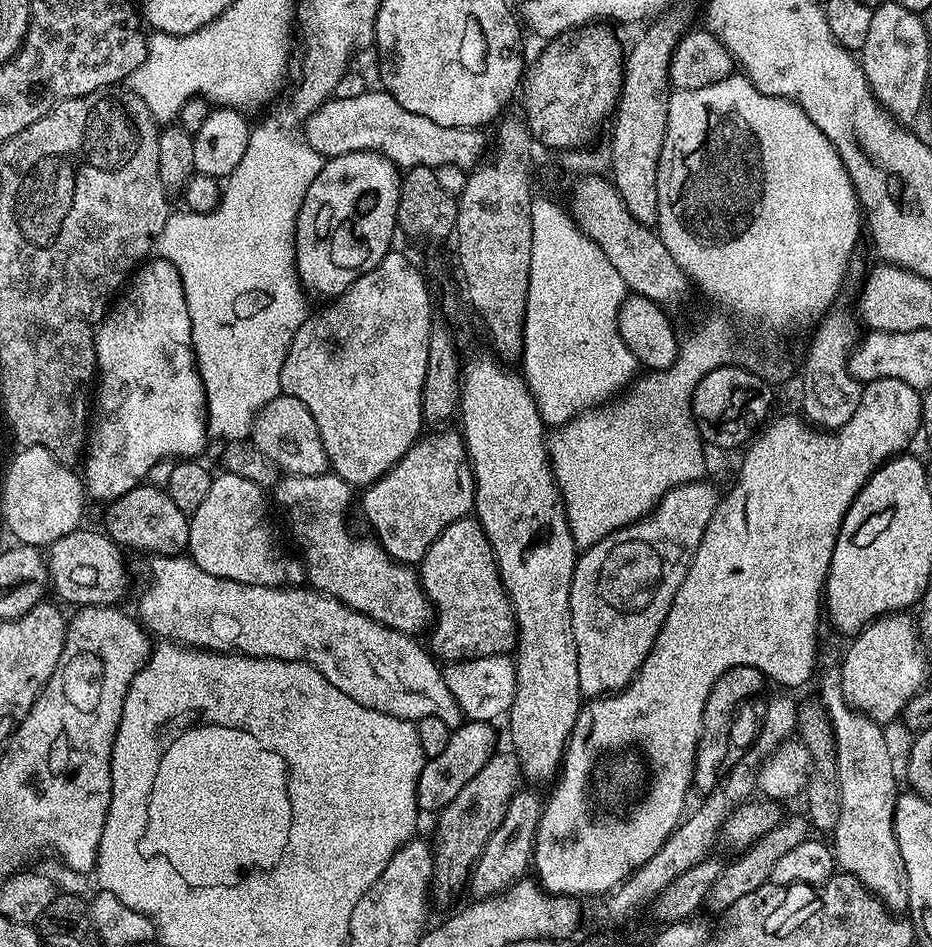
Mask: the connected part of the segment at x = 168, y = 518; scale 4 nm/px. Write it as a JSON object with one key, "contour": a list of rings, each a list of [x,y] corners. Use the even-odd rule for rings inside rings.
{"contour":[[[145,482],[139,488],[122,494],[122,498],[111,501],[104,512],[103,531],[121,549],[137,548],[152,556],[178,556],[188,546],[189,517],[168,497],[163,487],[151,488]]]}

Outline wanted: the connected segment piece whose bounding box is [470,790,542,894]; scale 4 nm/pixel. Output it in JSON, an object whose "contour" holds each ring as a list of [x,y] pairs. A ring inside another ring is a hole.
{"contour":[[[517,791],[508,804],[504,821],[499,828],[487,837],[484,853],[479,853],[470,872],[470,885],[476,892],[484,894],[500,894],[517,879],[516,876],[524,867],[529,867],[530,857],[534,852],[534,833],[540,822],[542,800],[532,792]],[[476,868],[476,869],[475,869]],[[516,876],[516,877],[515,877]]]}

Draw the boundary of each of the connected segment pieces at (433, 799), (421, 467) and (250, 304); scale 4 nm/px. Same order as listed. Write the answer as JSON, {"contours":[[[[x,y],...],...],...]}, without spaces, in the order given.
{"contours":[[[[464,722],[446,739],[443,750],[431,757],[420,771],[416,783],[416,802],[421,813],[439,813],[449,804],[460,788],[466,786],[486,766],[488,759],[494,754],[492,748],[496,744],[496,732],[488,722]]],[[[444,432],[429,444],[417,442],[385,476],[367,489],[364,516],[380,535],[378,544],[404,566],[416,566],[442,530],[474,508],[474,477],[461,437]]],[[[272,112],[260,125],[253,127],[248,133],[248,145],[246,154],[242,154],[242,162],[226,178],[220,193],[220,204],[213,212],[181,212],[173,211],[169,215],[166,226],[162,226],[162,234],[158,234],[155,251],[159,259],[168,260],[178,270],[182,278],[182,286],[186,294],[186,306],[190,310],[190,326],[192,327],[192,349],[196,355],[196,369],[204,383],[204,398],[206,401],[206,419],[208,422],[209,437],[216,436],[223,442],[240,442],[251,433],[254,418],[266,407],[275,396],[281,395],[280,375],[282,374],[282,362],[286,362],[286,354],[294,342],[294,334],[302,326],[302,322],[310,315],[308,308],[309,297],[300,283],[300,276],[296,272],[296,223],[298,214],[302,210],[302,202],[306,198],[306,190],[310,190],[310,182],[318,178],[322,170],[325,157],[309,146],[304,139],[301,121],[295,120],[288,112]]]]}

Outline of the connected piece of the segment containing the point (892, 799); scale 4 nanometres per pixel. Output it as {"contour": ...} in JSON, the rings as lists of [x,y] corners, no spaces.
{"contour":[[[833,670],[833,672],[824,672],[820,676],[820,696],[824,699],[824,704],[828,709],[826,709],[826,715],[828,717],[828,722],[832,726],[832,734],[834,737],[834,755],[836,758],[836,768],[837,768],[837,776],[835,780],[840,783],[840,817],[836,819],[836,823],[834,825],[834,833],[836,832],[836,852],[834,848],[834,860],[837,865],[841,864],[843,871],[847,873],[849,876],[856,877],[857,880],[860,881],[861,884],[864,885],[865,888],[868,889],[869,892],[875,894],[881,901],[889,902],[888,900],[892,900],[896,895],[903,893],[905,891],[905,875],[902,871],[902,865],[900,861],[899,854],[899,844],[896,841],[895,834],[895,826],[893,824],[893,820],[895,818],[895,810],[896,810],[896,795],[898,789],[896,790],[896,764],[892,761],[892,752],[888,749],[888,740],[884,737],[884,732],[879,723],[875,720],[871,720],[867,714],[849,706],[844,699],[844,692],[840,689],[840,673],[839,671]]]}

